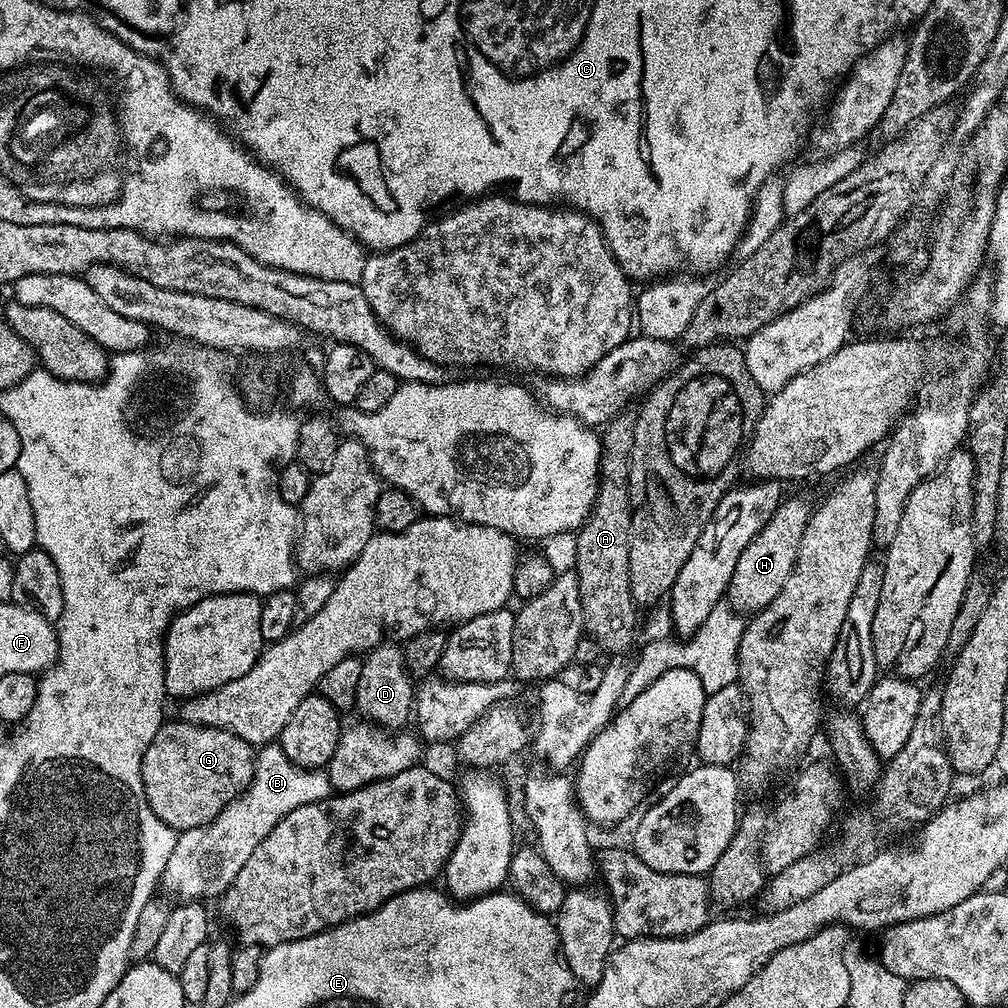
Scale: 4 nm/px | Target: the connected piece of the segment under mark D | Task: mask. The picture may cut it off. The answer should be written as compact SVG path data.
M385 642L369 648L362 660L362 678L358 678L356 708L365 721L389 730L400 730L414 712L414 680L404 661L399 643Z

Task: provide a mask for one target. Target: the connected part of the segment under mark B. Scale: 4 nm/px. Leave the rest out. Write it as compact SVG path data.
M279 743L263 745L256 752L252 782L246 791L241 796L235 796L208 824L191 828L177 835L174 850L170 850L170 858L166 858L164 872L160 875L160 884L162 888L165 888L163 891L165 893L173 892L174 895L180 896L176 898L184 902L199 901L204 898L200 896L206 895L207 892L219 897L232 884L238 870L242 870L242 866L246 864L246 858L250 858L250 854L254 854L254 850L258 850L262 838L266 838L266 834L270 834L270 830L274 830L278 821L286 818L286 814L290 814L290 810L303 804L316 804L319 800L326 800L333 795L333 792L334 789L328 780L327 771L318 768L303 768L290 762L290 758L286 758L286 754L280 749Z

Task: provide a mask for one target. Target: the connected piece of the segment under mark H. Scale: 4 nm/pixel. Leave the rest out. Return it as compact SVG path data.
M781 499L776 512L765 522L758 535L748 543L746 550L742 550L726 593L727 603L736 612L755 614L780 593L795 564L795 556L798 554L809 515L810 505L808 506L806 501Z

